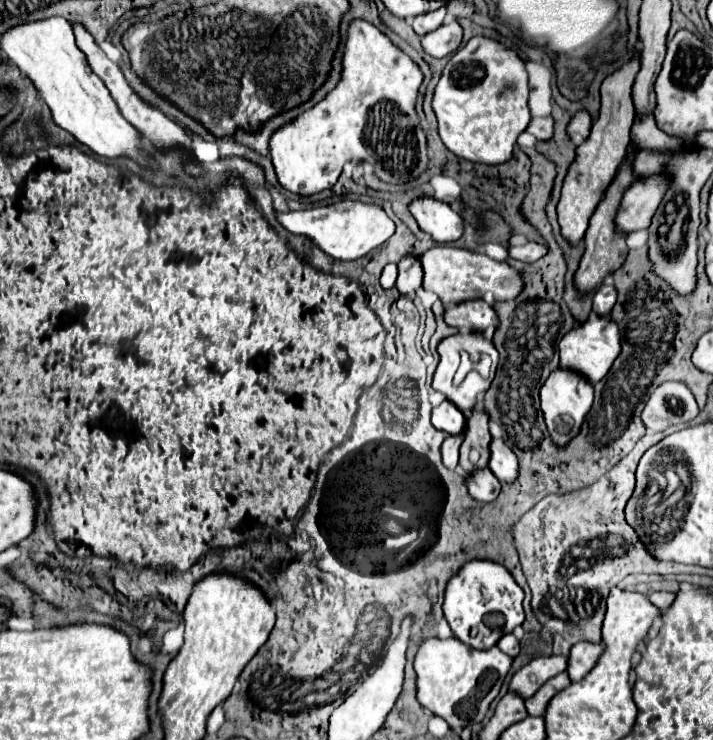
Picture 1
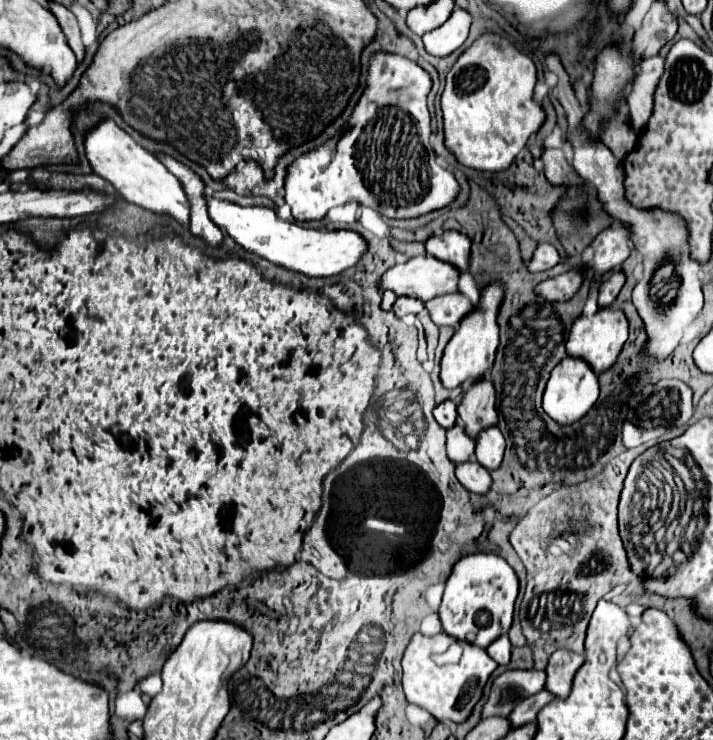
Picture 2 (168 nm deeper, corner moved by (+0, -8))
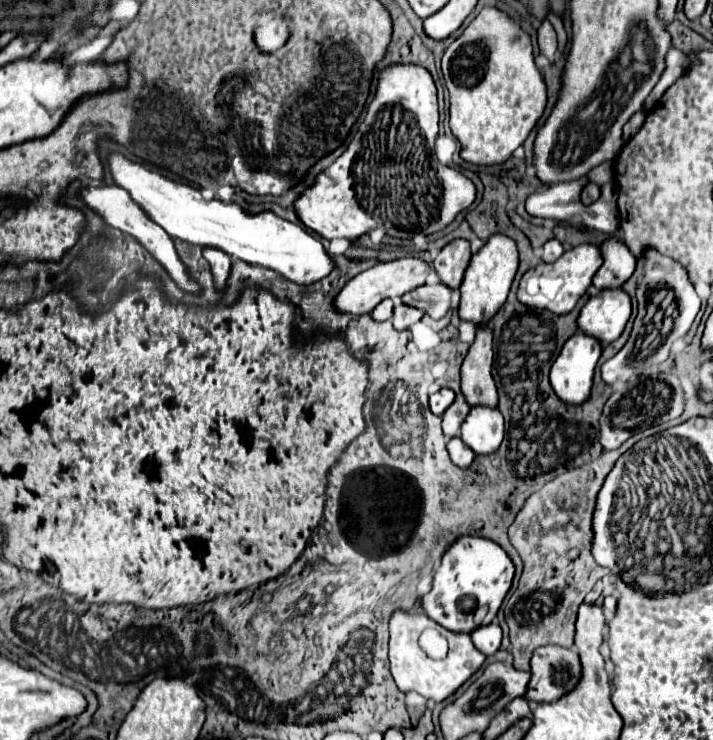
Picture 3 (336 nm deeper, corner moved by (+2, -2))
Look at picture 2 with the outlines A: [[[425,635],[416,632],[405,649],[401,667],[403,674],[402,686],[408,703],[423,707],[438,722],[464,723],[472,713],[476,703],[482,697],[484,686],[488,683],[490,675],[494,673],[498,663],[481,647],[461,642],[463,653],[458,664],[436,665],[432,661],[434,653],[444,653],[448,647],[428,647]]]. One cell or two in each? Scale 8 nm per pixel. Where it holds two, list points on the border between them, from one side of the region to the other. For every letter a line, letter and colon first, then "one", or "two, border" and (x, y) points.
A: one

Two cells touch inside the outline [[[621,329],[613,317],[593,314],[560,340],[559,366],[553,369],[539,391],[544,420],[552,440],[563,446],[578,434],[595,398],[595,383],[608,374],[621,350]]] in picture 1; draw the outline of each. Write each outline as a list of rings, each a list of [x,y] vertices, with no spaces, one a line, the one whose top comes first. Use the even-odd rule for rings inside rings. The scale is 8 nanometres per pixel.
[[[593,314],[587,321],[571,329],[560,340],[559,367],[579,371],[590,383],[595,384],[608,374],[621,350],[621,329],[613,317]]]
[[[557,366],[547,376],[539,394],[544,420],[552,440],[560,446],[569,443],[569,440],[580,431],[585,415],[592,407],[595,398],[595,384],[590,383],[579,371]]]

